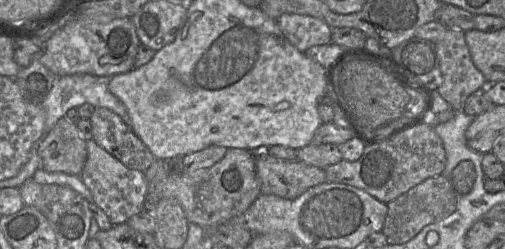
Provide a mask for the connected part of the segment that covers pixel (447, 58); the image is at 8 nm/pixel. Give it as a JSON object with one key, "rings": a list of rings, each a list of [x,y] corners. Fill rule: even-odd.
{"rings":[[[447,29],[444,38],[434,43],[442,74],[442,84],[438,87],[437,91],[450,104],[452,110],[462,111],[466,99],[476,90],[485,88],[488,83],[471,59],[464,31]]]}

